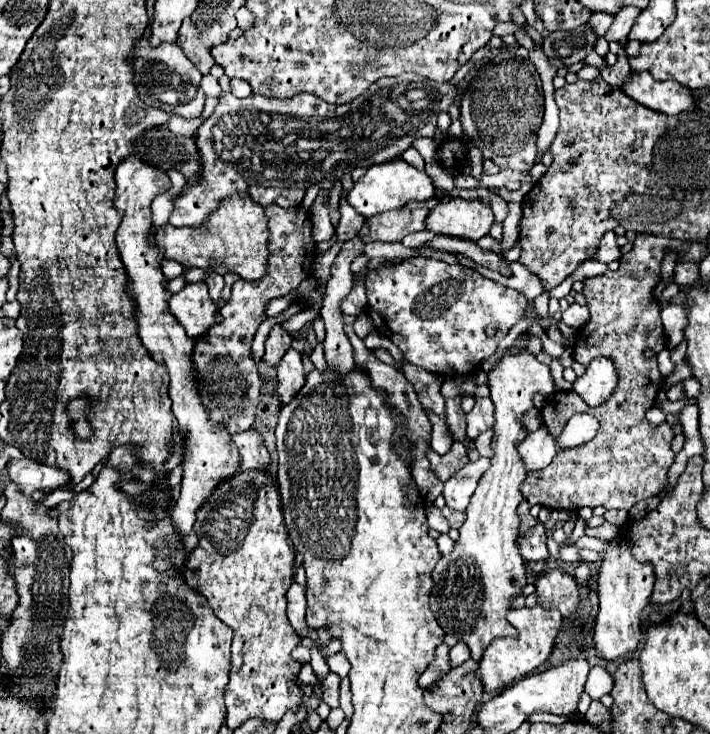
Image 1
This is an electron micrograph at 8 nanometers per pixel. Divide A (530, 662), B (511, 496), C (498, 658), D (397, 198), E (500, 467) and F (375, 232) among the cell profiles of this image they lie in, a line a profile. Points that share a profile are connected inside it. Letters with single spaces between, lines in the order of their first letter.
A C
B E
D
F

